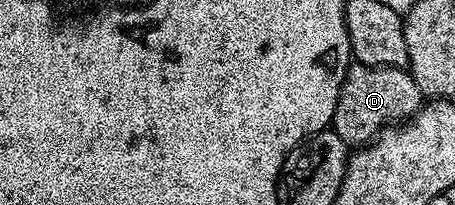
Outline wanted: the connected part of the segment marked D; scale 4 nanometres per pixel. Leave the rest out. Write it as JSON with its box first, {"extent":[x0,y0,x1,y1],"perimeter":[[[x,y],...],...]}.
{"extent":[330,62,426,145],"perimeter":[[[353,62],[342,81],[330,127],[349,145],[367,145],[384,130],[412,118],[426,102],[412,72],[402,67],[367,67]]]}

